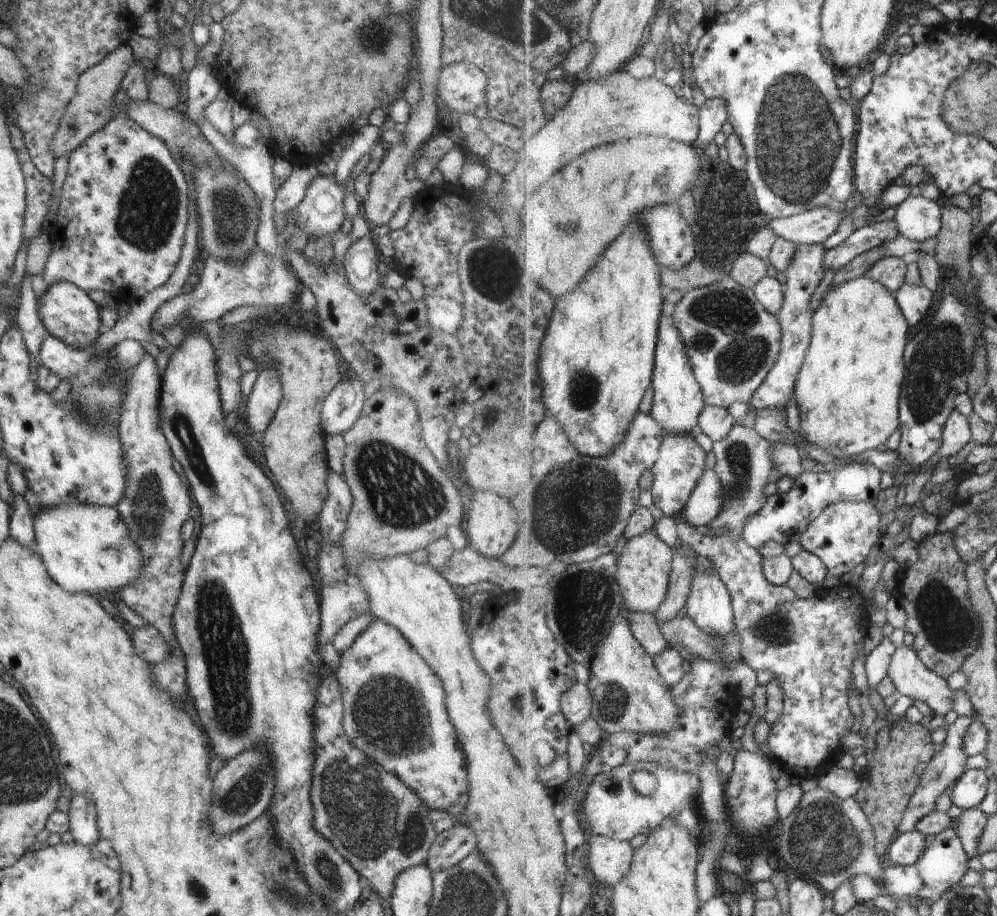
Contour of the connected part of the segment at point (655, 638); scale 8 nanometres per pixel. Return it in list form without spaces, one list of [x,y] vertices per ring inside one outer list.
[[[629,613],[629,621],[636,638],[639,638],[652,656],[659,657],[663,650],[670,647],[654,613]]]

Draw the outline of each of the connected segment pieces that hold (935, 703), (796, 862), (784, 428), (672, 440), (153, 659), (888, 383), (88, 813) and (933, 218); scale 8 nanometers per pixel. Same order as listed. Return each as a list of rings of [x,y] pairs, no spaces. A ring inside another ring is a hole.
[[[914,646],[897,649],[889,675],[894,679],[900,695],[927,702],[936,715],[948,716],[954,710],[956,691],[950,688],[947,678],[926,666]]]
[[[825,788],[804,793],[796,812],[781,822],[776,846],[785,861],[804,878],[812,878],[824,892],[835,893],[848,879],[868,875],[879,879],[884,874],[875,826],[856,797],[838,798]]]
[[[752,408],[757,411],[757,417],[755,419],[755,429],[759,431],[761,435],[764,435],[764,438],[770,440],[770,442],[781,443],[784,441],[788,441],[789,443],[794,443],[797,446],[797,442],[799,441],[796,438],[796,434],[790,430],[790,426],[788,426],[788,418],[786,417],[786,409],[778,410],[778,409],[762,409],[757,410],[756,408]]]
[[[666,434],[663,449],[660,450],[660,458],[656,463],[652,494],[654,505],[660,508],[664,514],[676,517],[684,513],[685,506],[700,479],[704,476],[706,466],[706,452],[696,442],[692,435],[670,435]]]
[[[153,626],[128,628],[134,652],[147,663],[157,663],[169,653],[169,644]]]
[[[868,276],[832,288],[813,316],[813,339],[796,387],[801,432],[812,445],[838,458],[880,448],[901,426],[903,384],[907,379],[905,350],[911,323],[888,287]]]
[[[74,793],[66,814],[69,830],[78,844],[90,846],[99,841],[96,809],[88,795]]]
[[[910,195],[897,210],[894,217],[902,234],[914,241],[935,238],[944,228],[943,208],[938,201],[925,196]]]

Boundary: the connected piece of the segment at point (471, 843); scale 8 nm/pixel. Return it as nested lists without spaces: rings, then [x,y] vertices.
[[[461,821],[450,830],[441,832],[436,835],[436,840],[431,844],[428,849],[428,854],[425,860],[425,865],[432,873],[449,869],[462,862],[469,854],[476,852],[477,845],[476,835],[468,824]]]

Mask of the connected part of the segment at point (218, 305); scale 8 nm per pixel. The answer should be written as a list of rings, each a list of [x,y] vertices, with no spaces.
[[[254,247],[244,263],[234,261],[224,262],[216,255],[209,255],[204,262],[200,278],[195,280],[187,289],[169,301],[166,301],[151,318],[151,330],[162,334],[168,326],[191,323],[197,325],[219,318],[238,306],[274,306],[275,304],[290,304],[298,294],[300,281],[290,264],[284,262],[281,253],[268,255]]]

